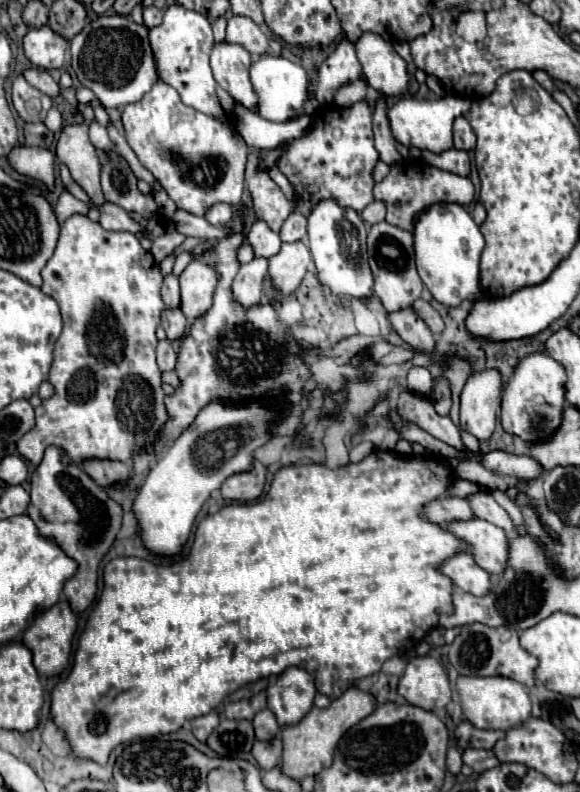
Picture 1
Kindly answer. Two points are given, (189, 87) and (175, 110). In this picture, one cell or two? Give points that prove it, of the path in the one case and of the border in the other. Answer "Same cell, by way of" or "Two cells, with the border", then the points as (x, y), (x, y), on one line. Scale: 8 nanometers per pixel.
Two cells, with the border (159, 79), (175, 88), (186, 106), (194, 108), (198, 112), (215, 116), (234, 126)

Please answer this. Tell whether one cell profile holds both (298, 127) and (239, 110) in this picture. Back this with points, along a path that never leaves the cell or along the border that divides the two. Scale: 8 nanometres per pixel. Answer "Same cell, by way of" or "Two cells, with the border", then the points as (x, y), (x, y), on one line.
Same cell, by way of (276, 129)

